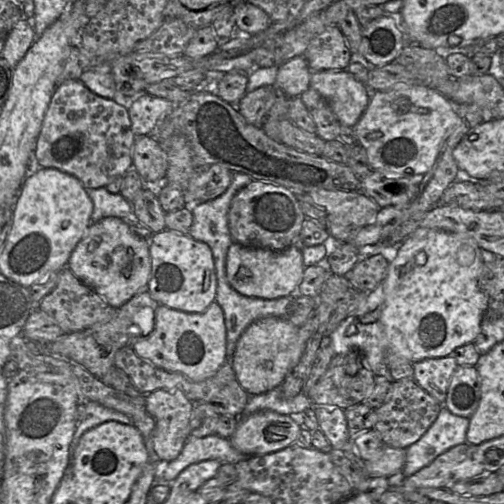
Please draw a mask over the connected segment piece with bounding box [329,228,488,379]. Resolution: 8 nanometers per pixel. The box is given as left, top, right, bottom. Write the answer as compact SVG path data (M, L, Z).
M438 229L415 230L398 245L383 281L367 293L363 303L329 336L335 355L356 352L364 367L376 376L383 375L392 379L385 365L385 357L389 353L414 363L427 358L448 356L455 348L472 343L480 332L488 306L487 296L479 288L482 266L483 251L474 239Z

